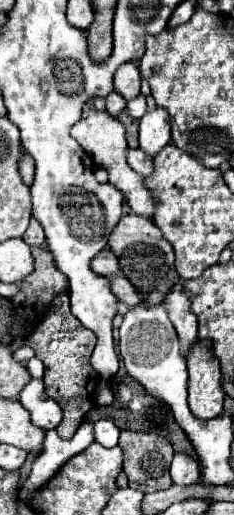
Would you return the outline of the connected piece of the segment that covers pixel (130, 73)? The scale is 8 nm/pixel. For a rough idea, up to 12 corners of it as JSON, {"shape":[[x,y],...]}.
{"shape":[[123,63],[115,73],[115,91],[127,101],[141,91],[141,71]]}

